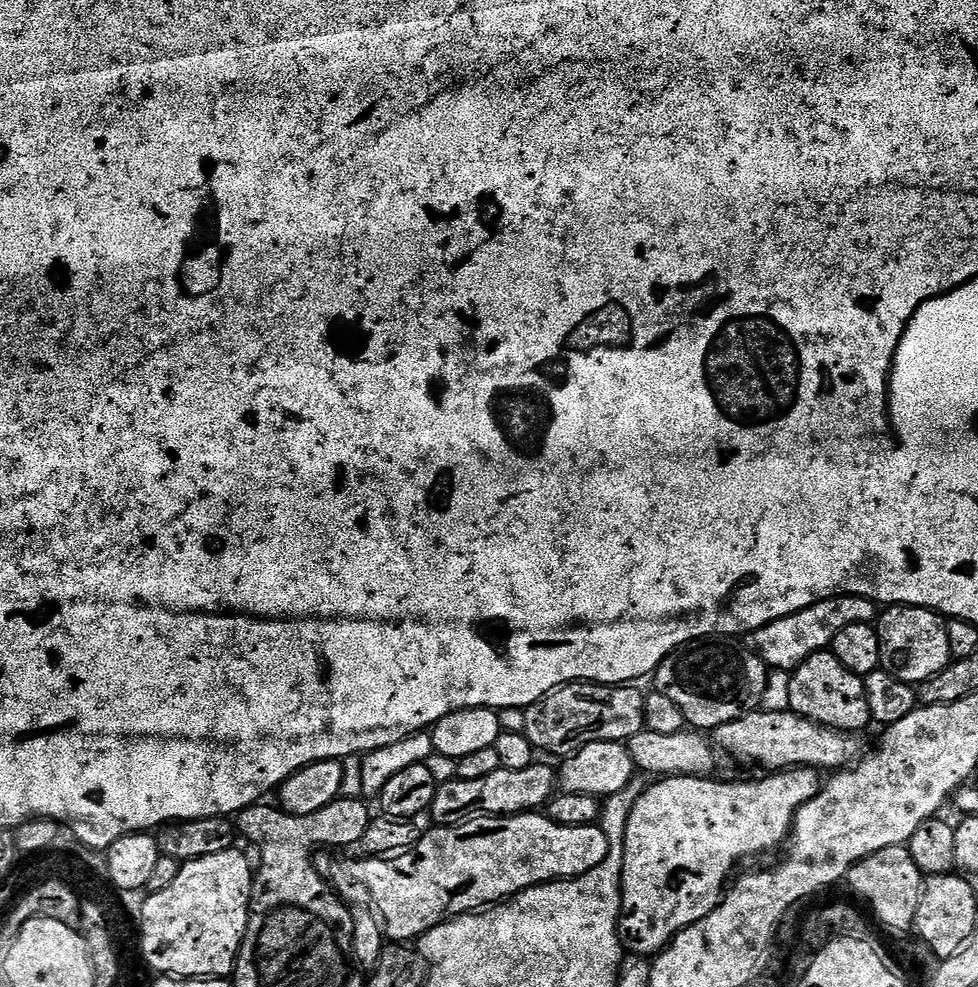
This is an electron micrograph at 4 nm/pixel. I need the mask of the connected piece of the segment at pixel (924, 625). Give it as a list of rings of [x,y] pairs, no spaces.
[[[898,604],[888,606],[879,613],[874,627],[878,634],[880,643],[880,668],[888,672],[896,680],[901,680],[907,684],[918,686],[934,674],[946,670],[946,666],[953,661],[950,654],[950,642],[946,642],[946,620],[940,613],[932,611],[930,608],[915,608],[909,604]]]

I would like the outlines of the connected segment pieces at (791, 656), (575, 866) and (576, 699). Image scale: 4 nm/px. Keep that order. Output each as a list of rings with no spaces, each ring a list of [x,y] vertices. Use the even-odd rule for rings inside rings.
[[[831,596],[814,602],[789,616],[770,621],[757,632],[747,633],[746,647],[762,658],[769,669],[791,672],[806,658],[816,652],[831,649],[838,630],[855,624],[872,624],[878,616],[878,605],[864,596]]]
[[[517,814],[515,816],[478,816],[474,820],[465,820],[462,824],[451,826],[432,826],[421,835],[420,840],[408,852],[399,853],[391,858],[363,858],[356,860],[349,866],[348,872],[357,880],[364,884],[366,891],[372,895],[372,900],[376,903],[374,912],[382,921],[382,927],[387,939],[392,942],[416,942],[424,936],[434,926],[444,923],[445,920],[453,916],[471,914],[477,910],[483,910],[491,905],[499,904],[511,897],[517,896],[519,892],[524,892],[528,888],[537,888],[539,884],[551,884],[553,880],[571,880],[574,876],[581,876],[594,866],[598,866],[606,858],[608,853],[608,843],[603,827],[596,824],[586,826],[558,826],[547,814]]]
[[[563,684],[547,692],[538,702],[524,709],[524,737],[533,749],[567,758],[590,742],[626,742],[634,734],[645,731],[644,698],[639,687],[627,684]]]

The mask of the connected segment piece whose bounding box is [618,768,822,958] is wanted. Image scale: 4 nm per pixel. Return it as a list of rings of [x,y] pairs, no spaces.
[[[786,768],[764,774],[761,780],[716,780],[717,778],[705,778],[702,776],[670,776],[657,779],[656,784],[649,783],[644,792],[638,798],[634,810],[628,813],[628,825],[624,831],[624,873],[620,883],[620,914],[618,931],[623,947],[629,953],[645,958],[655,957],[668,947],[673,936],[684,928],[689,928],[694,922],[706,918],[716,909],[718,897],[725,891],[724,879],[732,872],[732,867],[739,862],[743,856],[756,856],[759,852],[768,852],[787,841],[791,830],[792,821],[796,818],[796,812],[806,802],[810,802],[819,794],[822,787],[821,773],[815,768]]]

